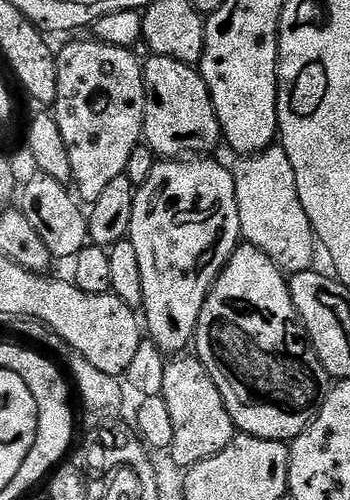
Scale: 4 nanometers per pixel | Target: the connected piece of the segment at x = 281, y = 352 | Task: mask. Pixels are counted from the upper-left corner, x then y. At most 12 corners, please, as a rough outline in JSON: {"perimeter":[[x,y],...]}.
{"perimeter":[[237,245],[195,356],[241,434],[291,443],[330,388],[284,270]]}

